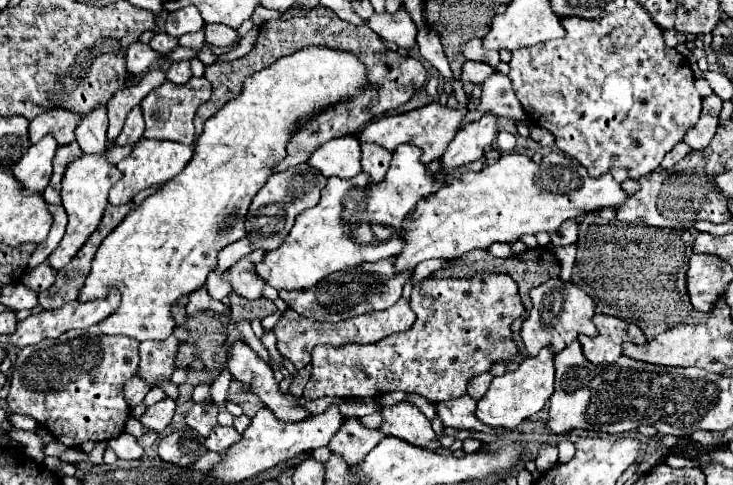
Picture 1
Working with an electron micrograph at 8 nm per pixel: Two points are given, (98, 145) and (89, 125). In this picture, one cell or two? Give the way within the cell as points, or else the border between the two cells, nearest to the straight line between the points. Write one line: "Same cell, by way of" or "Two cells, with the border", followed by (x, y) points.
Same cell, by way of (101, 139)

